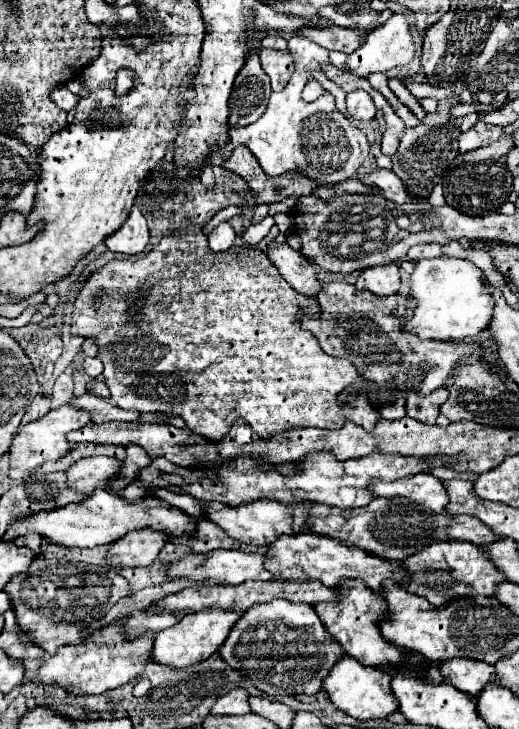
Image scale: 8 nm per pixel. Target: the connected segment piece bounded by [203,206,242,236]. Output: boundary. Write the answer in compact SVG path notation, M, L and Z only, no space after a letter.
M229 206L221 211L219 211L211 221L203 228L203 233L205 236L211 233L212 229L215 228L219 223L223 221L228 221L234 215L239 215L241 213L241 207L239 206Z

